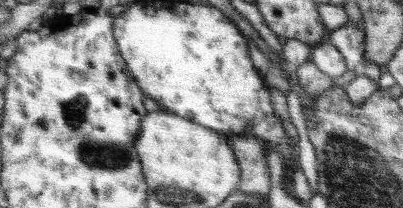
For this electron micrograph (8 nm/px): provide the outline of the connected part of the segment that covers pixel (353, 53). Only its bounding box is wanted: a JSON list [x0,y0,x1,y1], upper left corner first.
[329,21,365,70]

